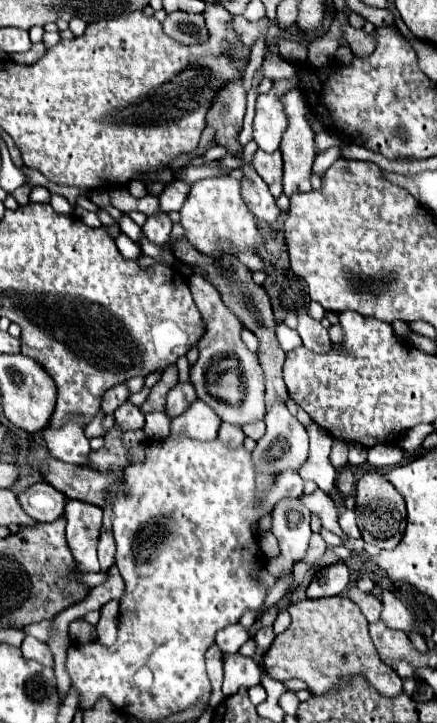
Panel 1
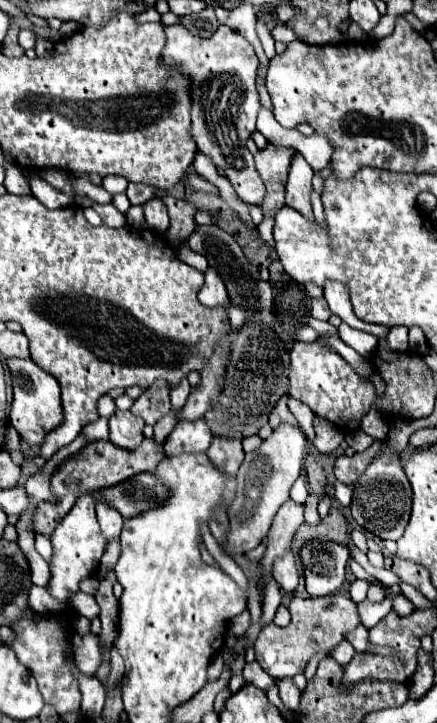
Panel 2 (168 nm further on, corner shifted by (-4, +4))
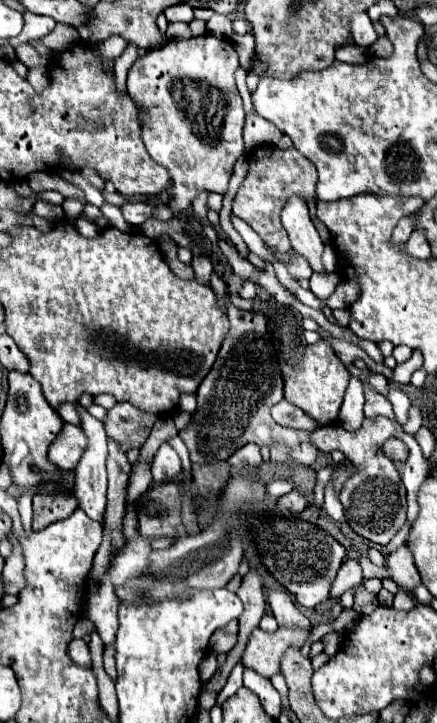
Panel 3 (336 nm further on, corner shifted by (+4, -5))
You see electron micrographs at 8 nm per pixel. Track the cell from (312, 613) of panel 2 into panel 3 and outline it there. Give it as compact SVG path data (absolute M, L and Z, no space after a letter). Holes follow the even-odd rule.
M281 626L277 632L265 632L261 628L255 628L249 636L241 662L245 668L251 668L261 676L271 678L273 674L279 674L281 654L289 646L301 648L307 636L309 630L297 630L297 628Z

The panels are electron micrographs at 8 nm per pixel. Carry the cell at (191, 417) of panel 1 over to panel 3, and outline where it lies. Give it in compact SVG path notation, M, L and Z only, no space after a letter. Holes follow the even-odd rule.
M161 444L161 448L157 450L157 454L153 458L153 464L151 464L153 482L171 480L179 472L181 472L181 460L179 460L177 452L169 444Z

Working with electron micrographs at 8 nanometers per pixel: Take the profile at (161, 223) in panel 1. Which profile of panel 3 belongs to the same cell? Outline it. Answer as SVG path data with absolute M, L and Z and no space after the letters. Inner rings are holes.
M125 202L121 206L121 212L123 212L123 218L131 226L141 226L151 216L153 208L149 204L143 204L143 202Z

